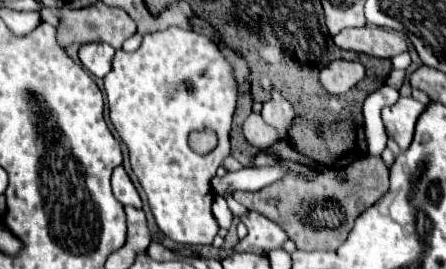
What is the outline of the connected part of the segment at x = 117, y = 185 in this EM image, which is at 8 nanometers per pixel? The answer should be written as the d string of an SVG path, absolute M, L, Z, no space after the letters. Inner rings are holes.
M117 167L117 169L113 171L111 185L113 185L113 195L117 197L119 203L131 205L131 207L135 207L135 209L141 209L141 197L139 197L135 185L131 183L131 179L129 179L129 175L125 173L123 167Z

